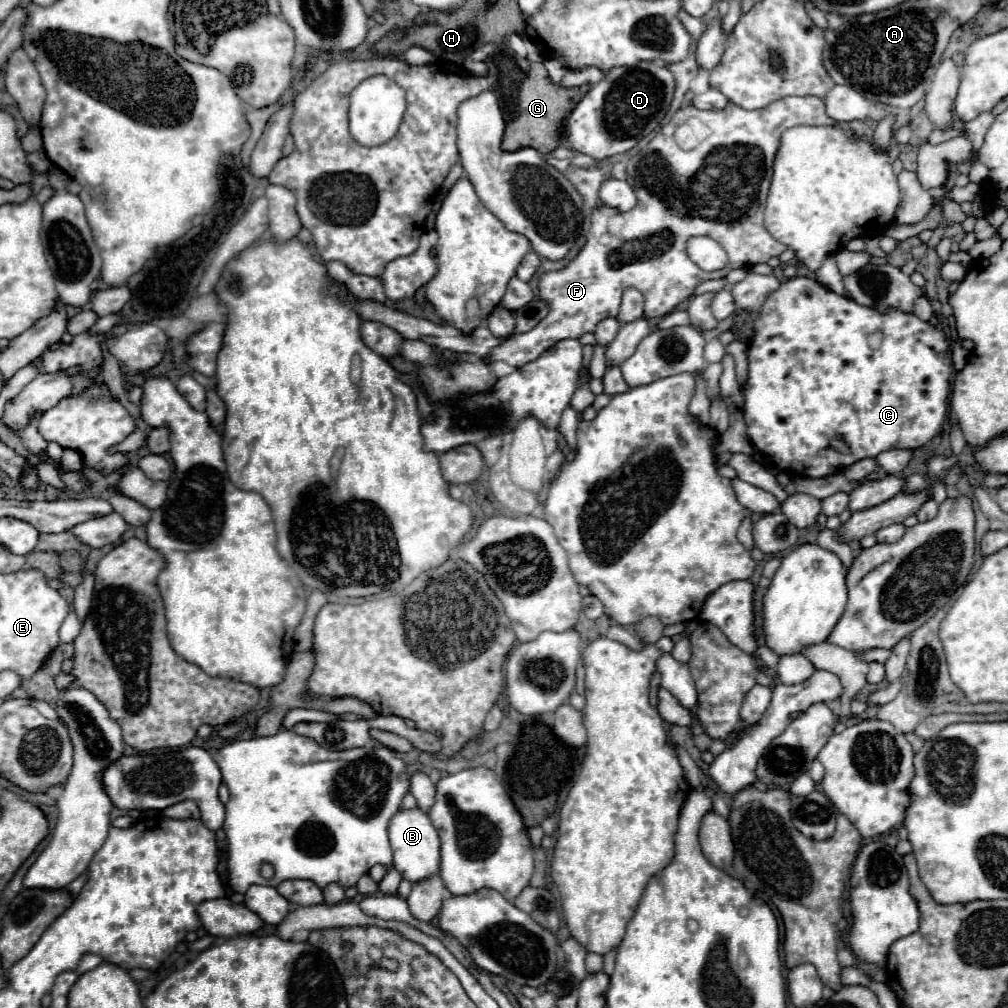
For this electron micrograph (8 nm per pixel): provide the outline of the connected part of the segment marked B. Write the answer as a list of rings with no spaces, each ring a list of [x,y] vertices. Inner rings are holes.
[[[419,807],[415,809],[399,809],[389,819],[389,843],[393,849],[393,867],[401,873],[401,877],[409,881],[421,881],[429,875],[439,873],[439,835],[433,827],[427,813],[423,813]]]

